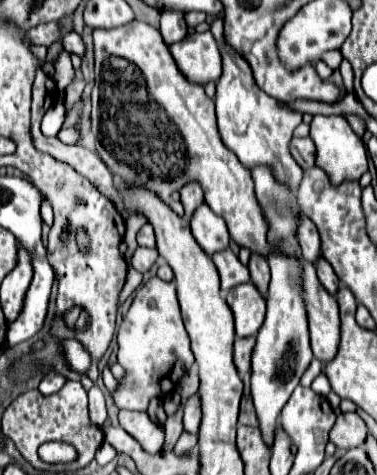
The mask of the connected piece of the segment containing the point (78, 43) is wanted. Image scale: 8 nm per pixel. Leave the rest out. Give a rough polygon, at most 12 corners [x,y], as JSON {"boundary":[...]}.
{"boundary":[[76,32],[62,36],[66,52],[84,54],[84,42]]}

